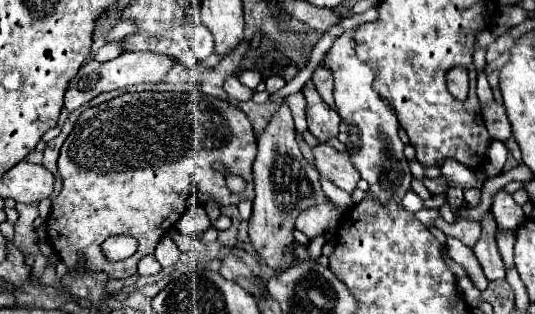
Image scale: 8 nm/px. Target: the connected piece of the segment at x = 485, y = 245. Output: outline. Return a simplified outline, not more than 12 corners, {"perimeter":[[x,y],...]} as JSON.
{"perimeter":[[484,214],[473,252],[487,280],[505,278],[495,240],[497,224]]}

